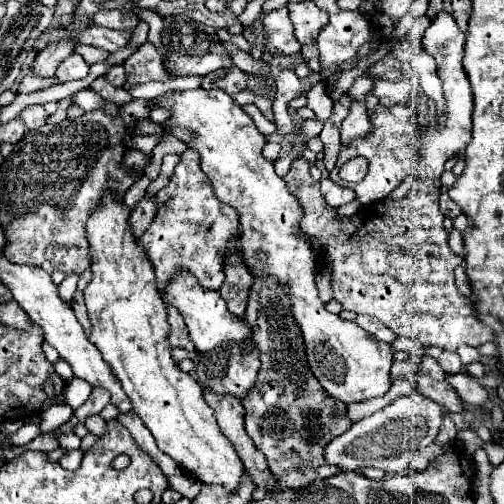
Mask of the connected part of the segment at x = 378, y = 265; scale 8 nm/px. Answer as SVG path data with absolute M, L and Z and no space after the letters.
M440 10L428 30L424 32L422 44L428 54L434 56L438 64L438 74L444 82L444 96L446 96L446 124L440 126L428 126L424 128L424 134L418 138L418 164L414 166L414 186L406 194L404 200L374 204L368 208L360 208L358 214L352 218L338 218L334 208L326 204L326 200L320 196L320 184L310 178L310 164L306 158L296 158L290 164L288 174L284 176L284 182L288 184L290 192L300 200L304 208L304 218L300 222L302 232L308 236L318 236L322 240L324 256L320 258L322 264L330 264L334 270L334 300L342 302L344 310L352 310L356 314L370 314L376 316L384 326L396 332L396 336L406 338L418 338L422 346L438 346L444 350L456 352L460 344L468 346L480 346L484 342L494 342L496 334L490 330L476 314L474 302L460 294L460 290L454 284L454 268L462 262L458 254L454 254L448 246L448 234L442 226L444 214L440 212L440 176L444 172L444 164L448 158L456 156L458 146L466 146L470 142L472 134L472 90L470 82L466 78L466 72L462 68L462 56L464 56L464 38L466 34L458 28L454 22L454 16L446 10Z

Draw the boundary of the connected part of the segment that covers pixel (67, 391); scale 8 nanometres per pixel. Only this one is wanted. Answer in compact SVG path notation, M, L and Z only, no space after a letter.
M74 377L70 385L64 387L63 396L68 405L73 410L76 410L89 398L92 391L92 387L88 382L80 378Z

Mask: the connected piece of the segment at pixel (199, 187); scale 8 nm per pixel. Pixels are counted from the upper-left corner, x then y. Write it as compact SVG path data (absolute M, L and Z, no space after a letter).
M186 150L180 154L174 174L170 176L168 186L156 194L158 212L150 228L138 238L138 246L148 254L150 264L154 266L156 286L160 294L166 290L168 282L180 272L186 270L196 276L200 286L208 290L220 290L224 276L224 258L230 240L240 238L238 214L234 208L216 200L210 180L200 170L198 152Z

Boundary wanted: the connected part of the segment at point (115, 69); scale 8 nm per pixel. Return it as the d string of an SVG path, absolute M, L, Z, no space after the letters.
M114 64L114 66L108 66L108 72L106 72L106 80L112 84L112 86L124 86L124 66L122 64Z

